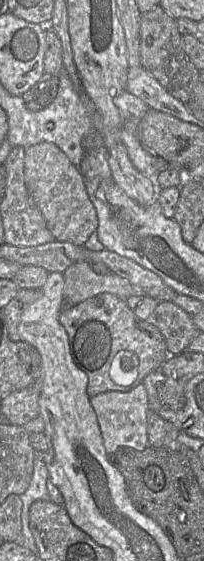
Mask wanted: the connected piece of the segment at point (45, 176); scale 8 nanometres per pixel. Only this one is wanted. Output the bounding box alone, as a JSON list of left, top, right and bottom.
[24,142,98,245]

